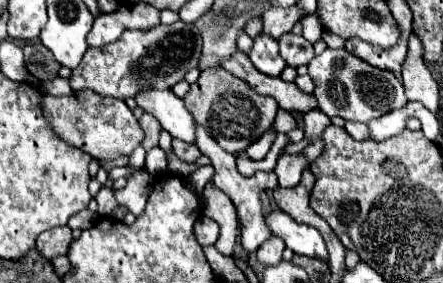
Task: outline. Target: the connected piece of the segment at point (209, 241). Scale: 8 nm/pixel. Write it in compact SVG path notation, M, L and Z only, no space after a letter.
M201 217L195 223L195 237L203 247L211 247L219 237L219 225L209 217Z

